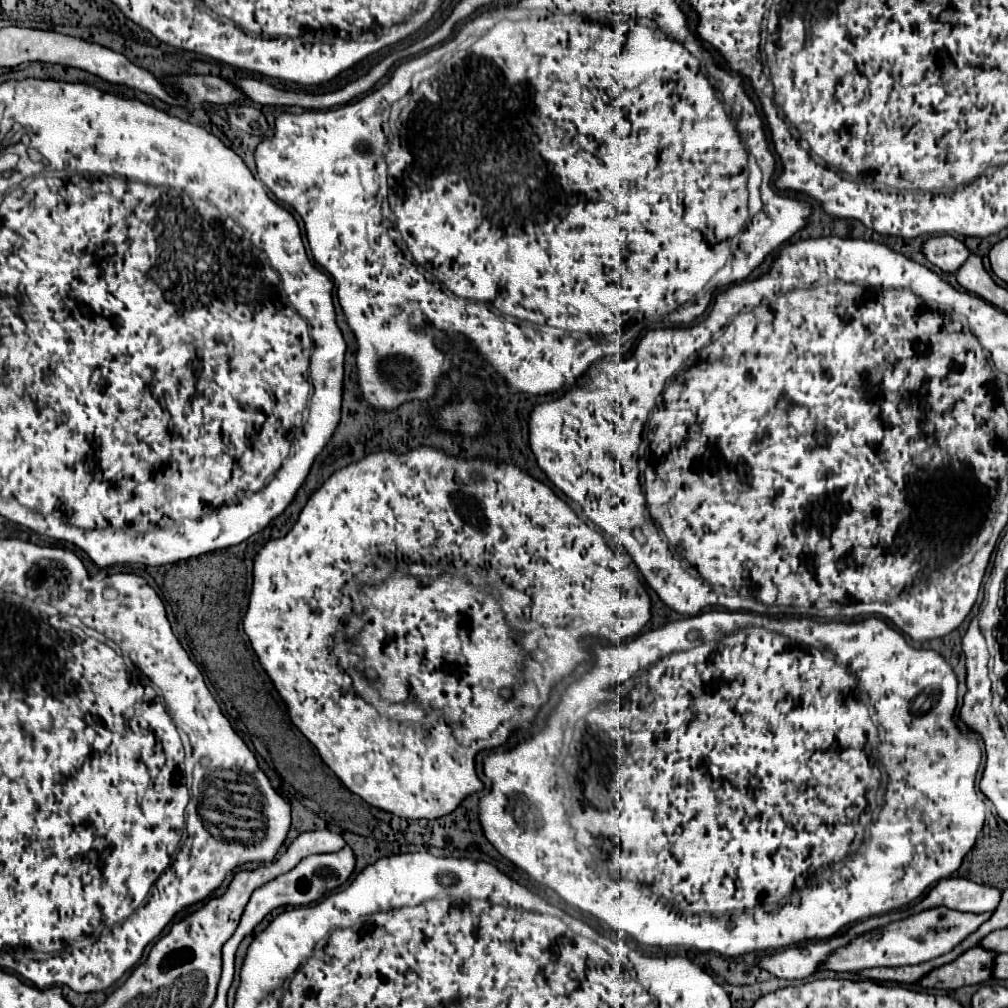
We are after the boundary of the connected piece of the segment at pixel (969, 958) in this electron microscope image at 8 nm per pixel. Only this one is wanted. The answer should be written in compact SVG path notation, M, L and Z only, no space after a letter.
M973 947L959 955L959 959L927 973L919 985L927 989L959 989L963 985L977 985L991 979L991 967L993 967L995 955L991 951L985 951L981 947Z

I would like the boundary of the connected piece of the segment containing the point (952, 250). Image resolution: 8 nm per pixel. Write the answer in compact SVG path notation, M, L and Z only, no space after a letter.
M939 235L939 237L929 237L921 245L921 253L939 269L953 273L963 265L969 249L951 235Z

